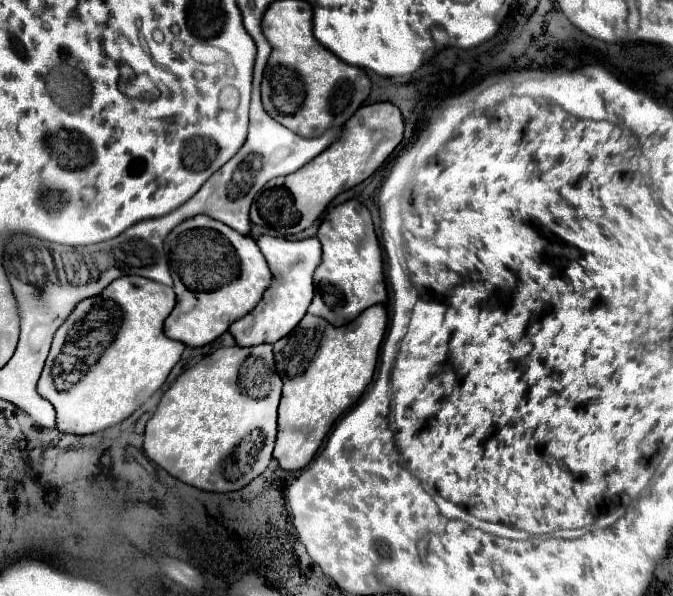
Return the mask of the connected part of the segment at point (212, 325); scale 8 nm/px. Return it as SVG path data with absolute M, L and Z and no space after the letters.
M196 215L196 217L190 217L188 221L182 221L168 237L166 237L166 249L170 253L170 245L182 235L180 233L180 227L190 227L186 231L192 231L192 229L212 229L212 231L218 231L228 243L230 243L230 255L232 255L232 247L236 251L236 259L238 259L238 277L232 281L232 269L230 269L230 283L228 285L222 285L214 291L192 291L198 299L198 305L188 311L188 313L182 313L178 307L168 315L166 323L164 323L164 333L170 337L170 339L176 339L184 345L190 345L190 347L202 347L202 345L208 345L212 343L214 339L218 339L236 319L244 317L248 311L254 309L254 305L262 299L262 293L268 289L270 285L270 279L272 279L272 273L270 273L270 267L262 255L262 251L258 249L256 241L250 237L250 235L240 235L238 231L230 229L228 225L208 217L208 215Z

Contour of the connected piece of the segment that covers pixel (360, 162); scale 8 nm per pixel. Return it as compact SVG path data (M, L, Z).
M386 101L360 107L352 115L352 119L344 123L340 137L328 149L324 149L320 155L316 155L312 161L308 161L292 175L284 177L284 187L292 193L294 205L300 211L302 219L300 223L294 223L290 227L276 227L276 231L280 235L294 235L310 227L338 193L362 183L386 161L386 157L402 141L402 133L404 133L402 113L394 103Z

